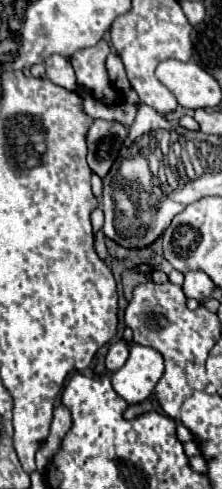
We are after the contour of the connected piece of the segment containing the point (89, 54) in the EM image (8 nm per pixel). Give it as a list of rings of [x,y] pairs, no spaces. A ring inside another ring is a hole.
[[[100,40],[92,48],[82,48],[70,56],[72,68],[76,72],[76,82],[92,92],[96,100],[106,106],[114,106],[122,102],[122,94],[112,86],[106,72],[106,58],[110,54],[110,46],[106,40]]]

